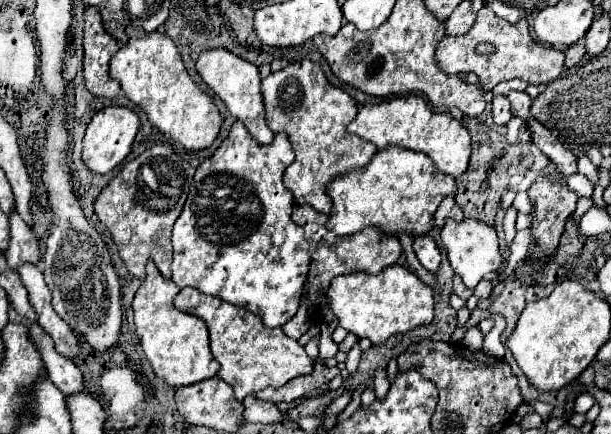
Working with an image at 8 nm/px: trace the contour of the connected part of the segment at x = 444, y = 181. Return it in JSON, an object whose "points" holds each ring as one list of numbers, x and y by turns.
{"points":[[389,146,379,150,367,168,335,178,327,186,333,200,327,228,337,236,349,236,363,228,379,228,389,236,421,236,433,228,433,214,447,192,455,192,455,180,431,162,427,154]]}

